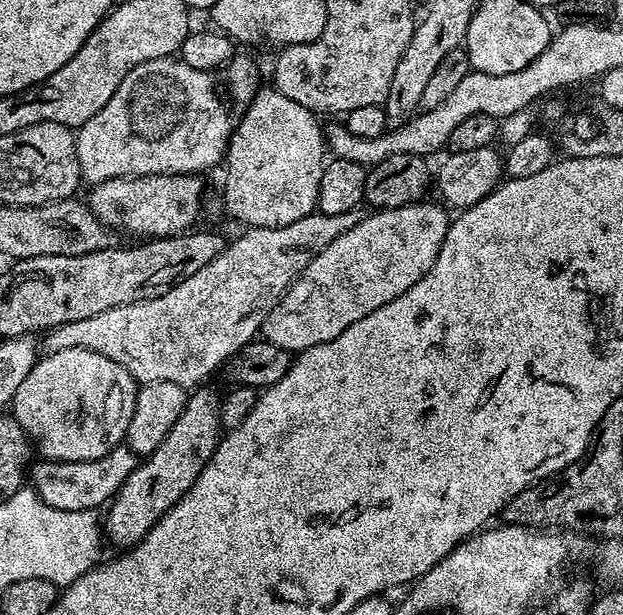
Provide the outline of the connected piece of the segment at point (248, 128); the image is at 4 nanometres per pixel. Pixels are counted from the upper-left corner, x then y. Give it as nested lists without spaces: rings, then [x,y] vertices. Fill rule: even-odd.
[[[272,84],[265,90],[264,87],[257,89],[245,110],[248,111],[241,116],[240,122],[238,118],[235,123],[226,151],[228,171],[224,174],[224,206],[229,216],[245,222],[243,225],[248,228],[278,228],[310,216],[317,209],[318,184],[322,184],[326,165],[326,134],[316,123],[317,115],[302,108],[302,104],[294,104],[290,96],[282,96]]]

